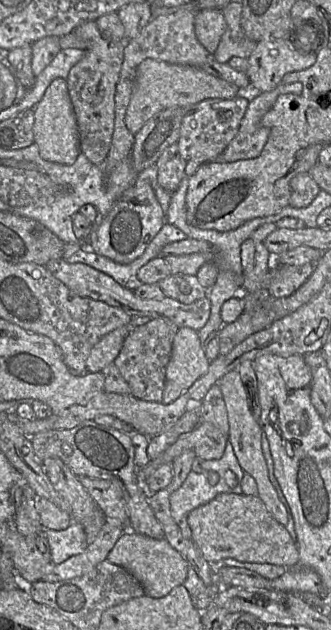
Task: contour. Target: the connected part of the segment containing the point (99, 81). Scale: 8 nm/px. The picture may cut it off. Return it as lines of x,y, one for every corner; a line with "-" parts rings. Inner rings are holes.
96,21
77,26
73,33
86,42
84,57
70,70
66,78
68,93
79,133
80,152
95,165
103,165
110,149
114,116
115,92
124,56
125,40
106,39

